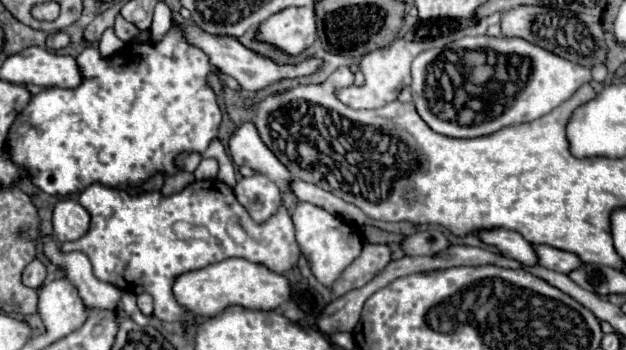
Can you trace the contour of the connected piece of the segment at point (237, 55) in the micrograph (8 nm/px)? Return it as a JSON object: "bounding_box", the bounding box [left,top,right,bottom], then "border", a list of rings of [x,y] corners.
{"bounding_box":[180,24,320,92],"border":[[[180,24],[180,28],[186,32],[188,40],[202,48],[208,58],[210,58],[210,64],[218,70],[222,70],[224,74],[230,74],[234,80],[238,80],[238,84],[242,86],[242,90],[248,90],[248,92],[260,92],[264,88],[270,88],[274,82],[280,82],[280,80],[290,80],[290,78],[308,78],[312,76],[318,68],[320,68],[320,60],[316,56],[312,58],[306,58],[298,64],[278,64],[276,60],[268,58],[268,56],[262,56],[250,48],[246,48],[238,38],[230,38],[230,36],[212,36],[204,30],[200,30],[198,26],[184,26]]]}

